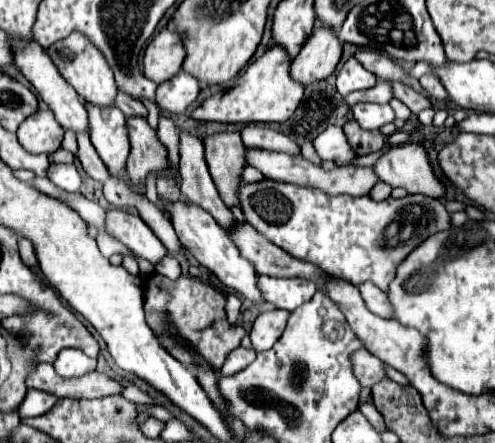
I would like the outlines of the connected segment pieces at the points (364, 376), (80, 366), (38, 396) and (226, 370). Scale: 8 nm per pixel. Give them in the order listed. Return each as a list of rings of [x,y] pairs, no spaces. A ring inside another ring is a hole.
[[[357,349],[357,353],[353,353],[351,357],[351,367],[353,367],[353,375],[357,377],[357,381],[361,383],[361,387],[373,387],[377,381],[381,381],[385,377],[383,371],[383,363],[381,359],[373,357],[367,349]]]
[[[61,349],[53,365],[61,377],[81,377],[87,371],[95,371],[97,359],[87,357],[81,349]]]
[[[29,389],[25,401],[19,405],[19,417],[37,417],[47,413],[53,405],[57,403],[57,397],[51,393],[39,391],[39,389]]]
[[[237,347],[233,353],[229,353],[225,365],[221,367],[221,375],[233,375],[233,373],[239,373],[239,371],[245,369],[253,359],[255,359],[255,351],[253,351],[253,349]]]

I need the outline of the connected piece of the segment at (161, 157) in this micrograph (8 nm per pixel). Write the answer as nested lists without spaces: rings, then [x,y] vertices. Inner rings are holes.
[[[145,117],[127,119],[127,137],[129,137],[129,157],[127,173],[131,177],[131,187],[135,191],[145,189],[145,179],[151,171],[163,171],[167,167],[167,149],[157,139],[155,131],[147,125]]]

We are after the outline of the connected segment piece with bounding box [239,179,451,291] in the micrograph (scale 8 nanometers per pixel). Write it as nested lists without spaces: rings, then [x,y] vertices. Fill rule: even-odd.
[[[265,179],[261,183],[241,183],[239,201],[247,221],[289,255],[315,263],[325,273],[333,273],[333,277],[353,285],[371,281],[381,291],[387,291],[389,283],[395,279],[399,263],[417,245],[421,245],[427,237],[451,227],[451,215],[445,203],[427,195],[407,195],[403,199],[389,197],[377,203],[367,195],[329,197],[319,189]],[[403,209],[407,209],[407,227],[411,227],[411,237],[407,237],[407,243],[403,245],[389,247],[387,241],[383,245],[385,227]]]

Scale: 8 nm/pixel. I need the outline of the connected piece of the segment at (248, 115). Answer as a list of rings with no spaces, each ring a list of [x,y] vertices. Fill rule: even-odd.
[[[271,47],[265,55],[261,55],[257,61],[253,61],[245,75],[239,75],[235,81],[235,87],[227,91],[219,91],[213,97],[209,97],[201,107],[197,107],[191,113],[191,119],[195,121],[215,121],[215,123],[283,123],[287,121],[301,97],[303,97],[303,85],[297,85],[289,77],[289,65],[291,59],[281,47]]]

